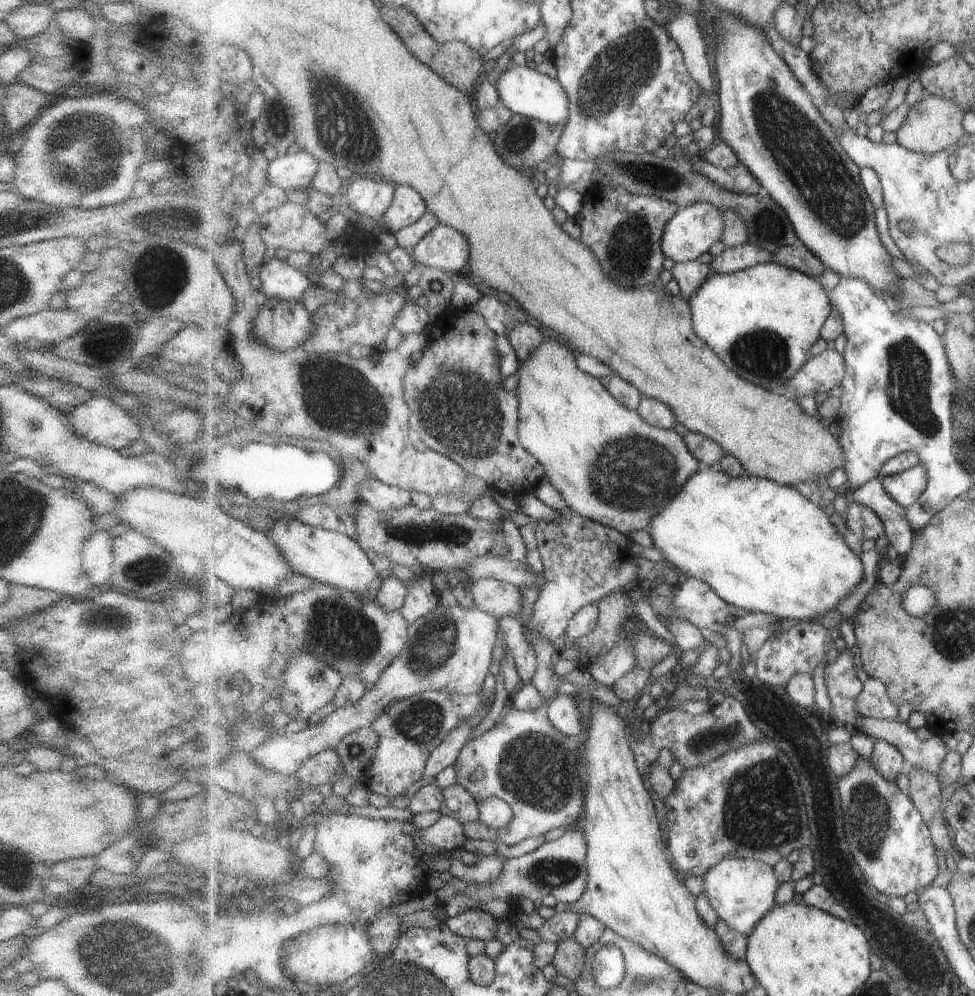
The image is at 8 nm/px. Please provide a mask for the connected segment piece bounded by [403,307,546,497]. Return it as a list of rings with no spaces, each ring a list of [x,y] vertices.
[[[448,308],[438,313],[439,322],[431,330],[429,344],[422,350],[422,356],[416,362],[412,362],[407,371],[406,378],[403,381],[404,396],[411,409],[410,426],[419,434],[419,438],[427,446],[427,450],[431,448],[433,451],[445,454],[458,462],[469,474],[482,478],[491,486],[495,486],[497,491],[501,493],[509,493],[513,496],[533,495],[537,487],[541,484],[546,476],[546,468],[539,462],[523,445],[519,438],[518,430],[520,425],[519,418],[519,401],[516,398],[515,390],[507,392],[503,388],[502,374],[500,372],[501,360],[498,357],[497,336],[486,323],[483,315],[476,313],[472,308]]]

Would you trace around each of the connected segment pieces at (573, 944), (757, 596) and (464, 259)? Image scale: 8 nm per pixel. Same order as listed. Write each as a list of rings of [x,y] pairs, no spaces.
[[[575,938],[563,939],[552,962],[558,973],[565,978],[576,980],[583,974],[585,947]]]
[[[711,467],[700,468],[689,479],[687,484],[678,492],[677,496],[663,509],[663,512],[655,518],[655,524],[650,524],[648,534],[652,540],[652,546],[659,549],[664,556],[664,564],[667,563],[673,568],[687,575],[705,581],[715,589],[715,592],[729,604],[750,610],[751,612],[768,612],[777,617],[797,618],[799,621],[819,621],[823,612],[834,610],[837,604],[855,590],[855,586],[863,580],[863,560],[849,548],[849,544],[843,540],[843,536],[837,532],[837,526],[829,520],[823,507],[815,501],[807,498],[797,487],[784,485],[765,477],[758,477],[748,474],[734,477],[727,472],[713,470]]]
[[[440,222],[415,245],[412,254],[419,268],[461,272],[470,262],[471,243],[460,230]]]

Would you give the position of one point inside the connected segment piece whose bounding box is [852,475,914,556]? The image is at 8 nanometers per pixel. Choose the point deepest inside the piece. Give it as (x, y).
(872, 494)

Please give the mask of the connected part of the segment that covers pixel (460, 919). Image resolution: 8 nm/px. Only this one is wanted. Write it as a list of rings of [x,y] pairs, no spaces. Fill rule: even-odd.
[[[469,910],[447,918],[444,922],[456,935],[467,940],[483,940],[488,943],[498,938],[499,919],[483,910]]]

